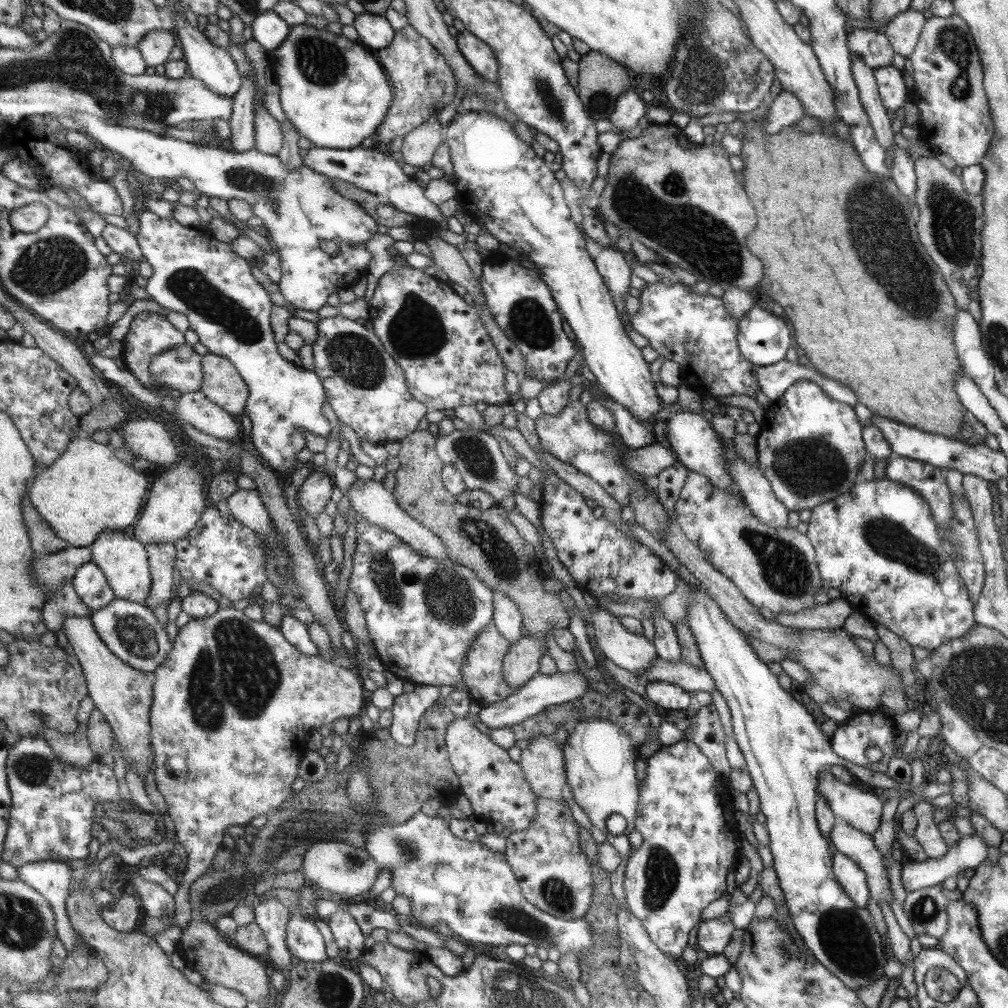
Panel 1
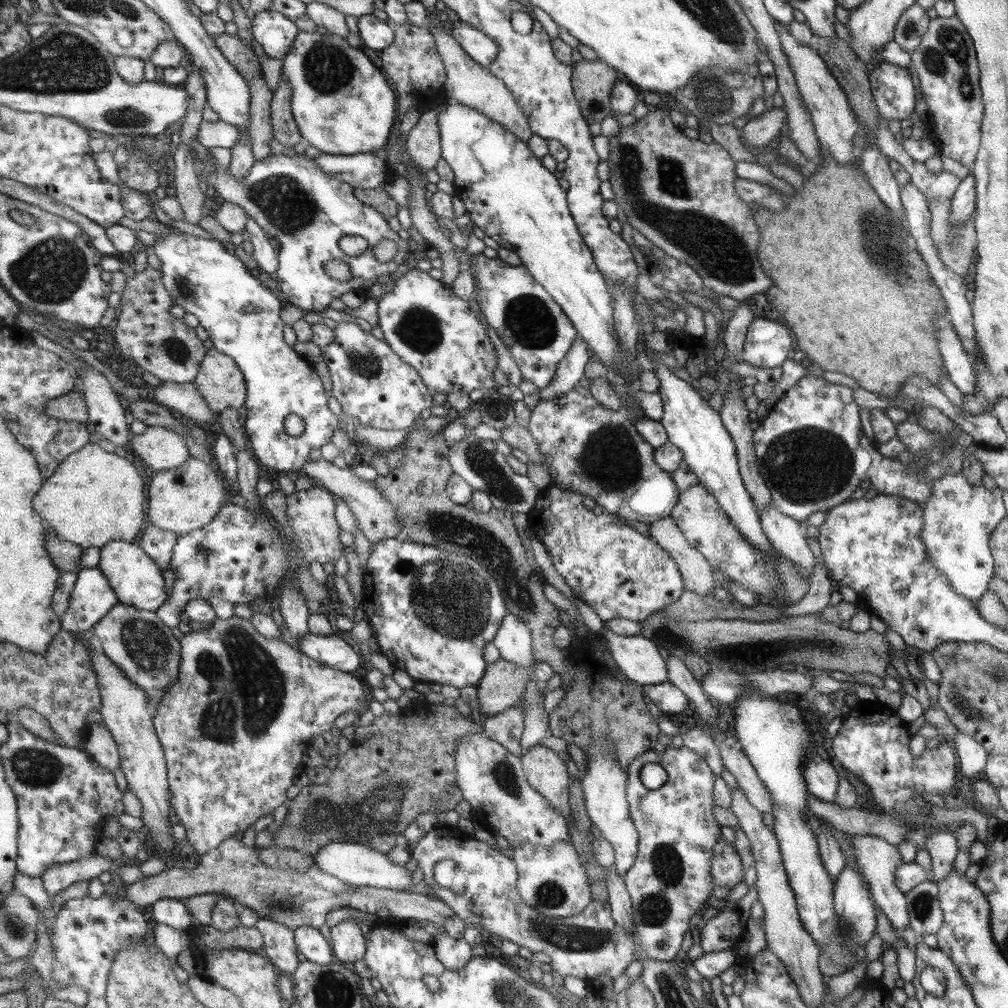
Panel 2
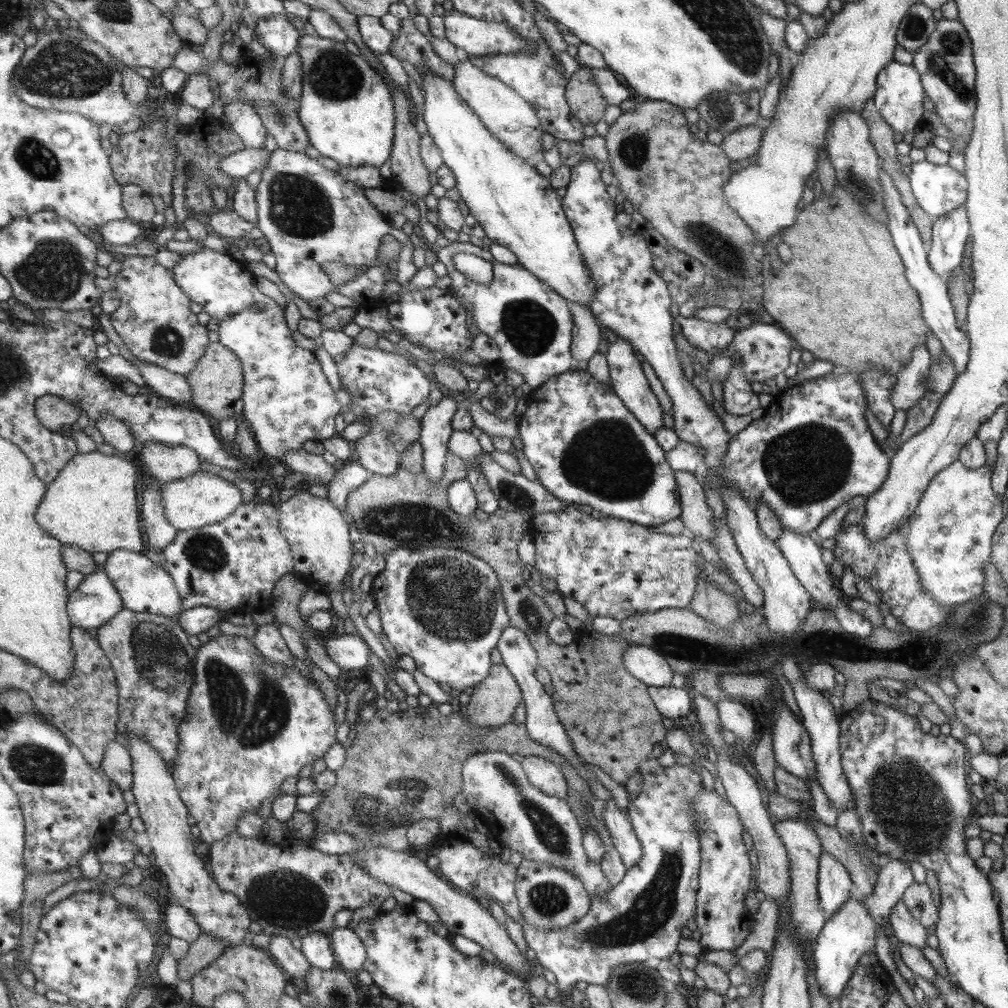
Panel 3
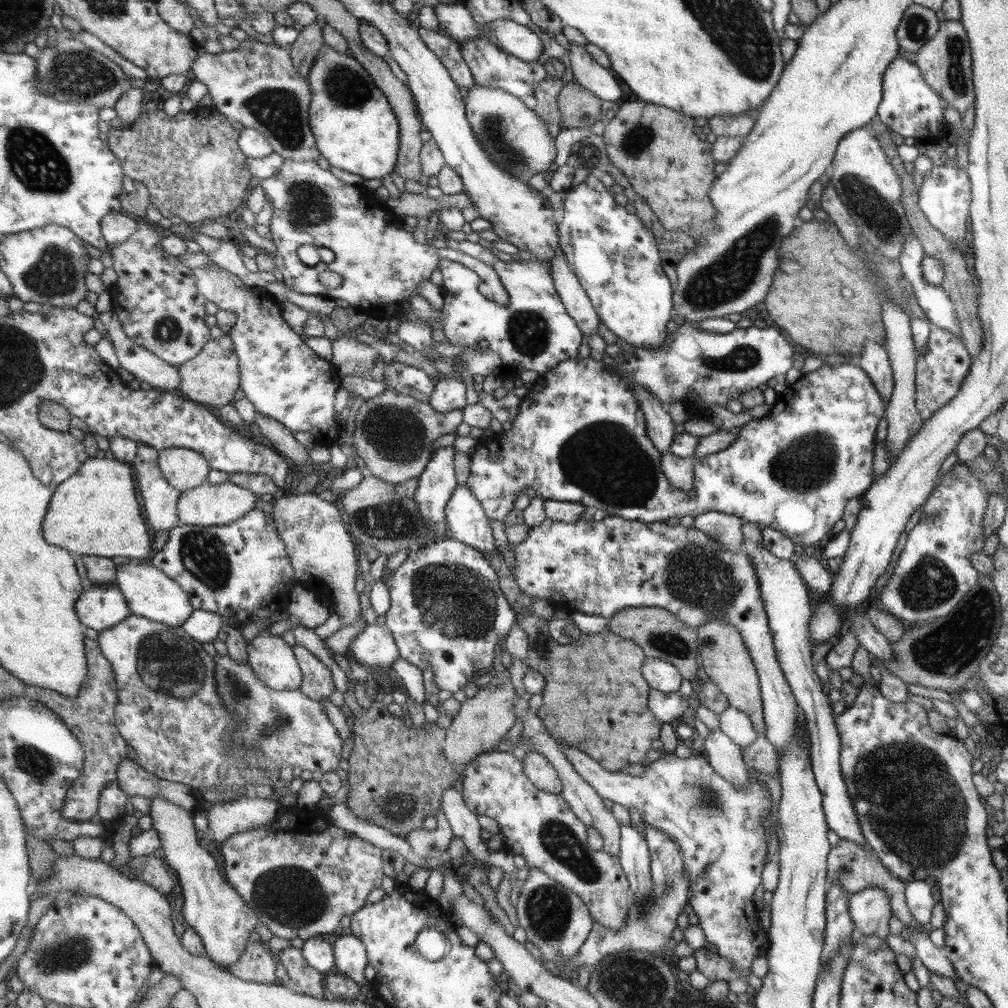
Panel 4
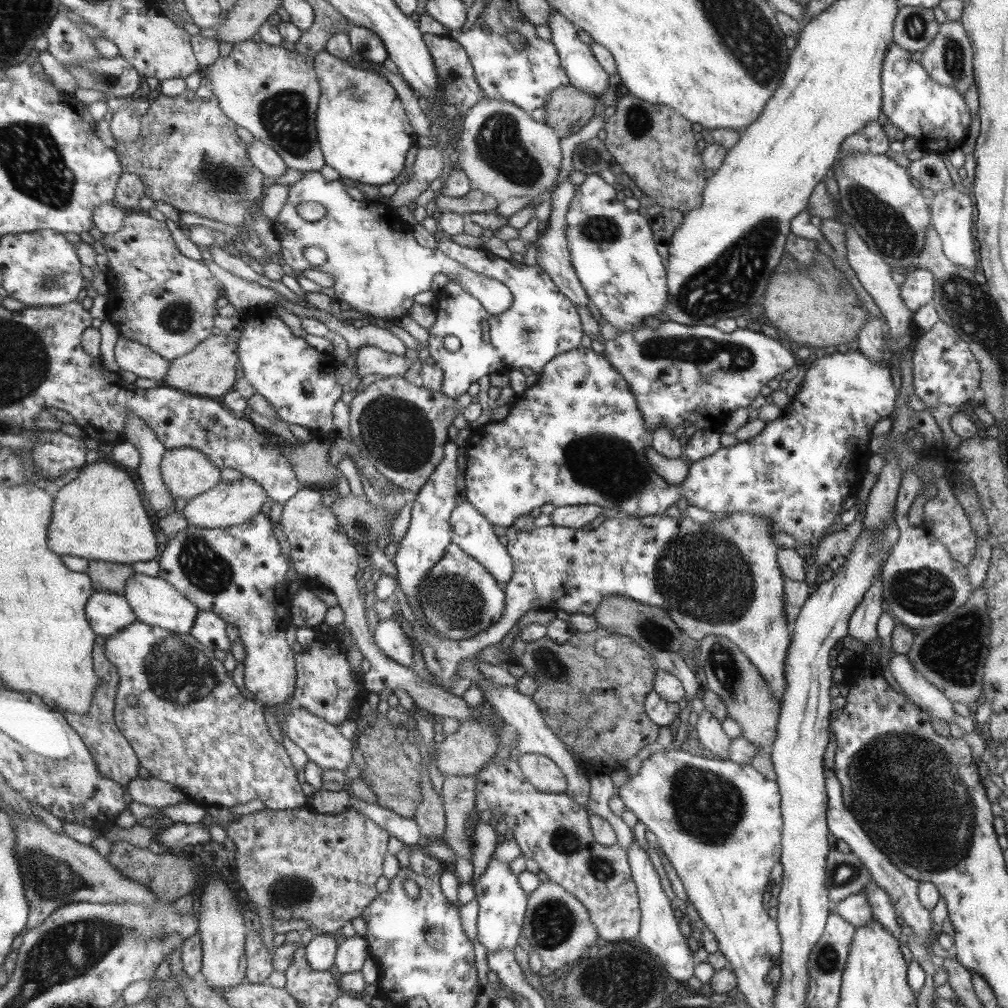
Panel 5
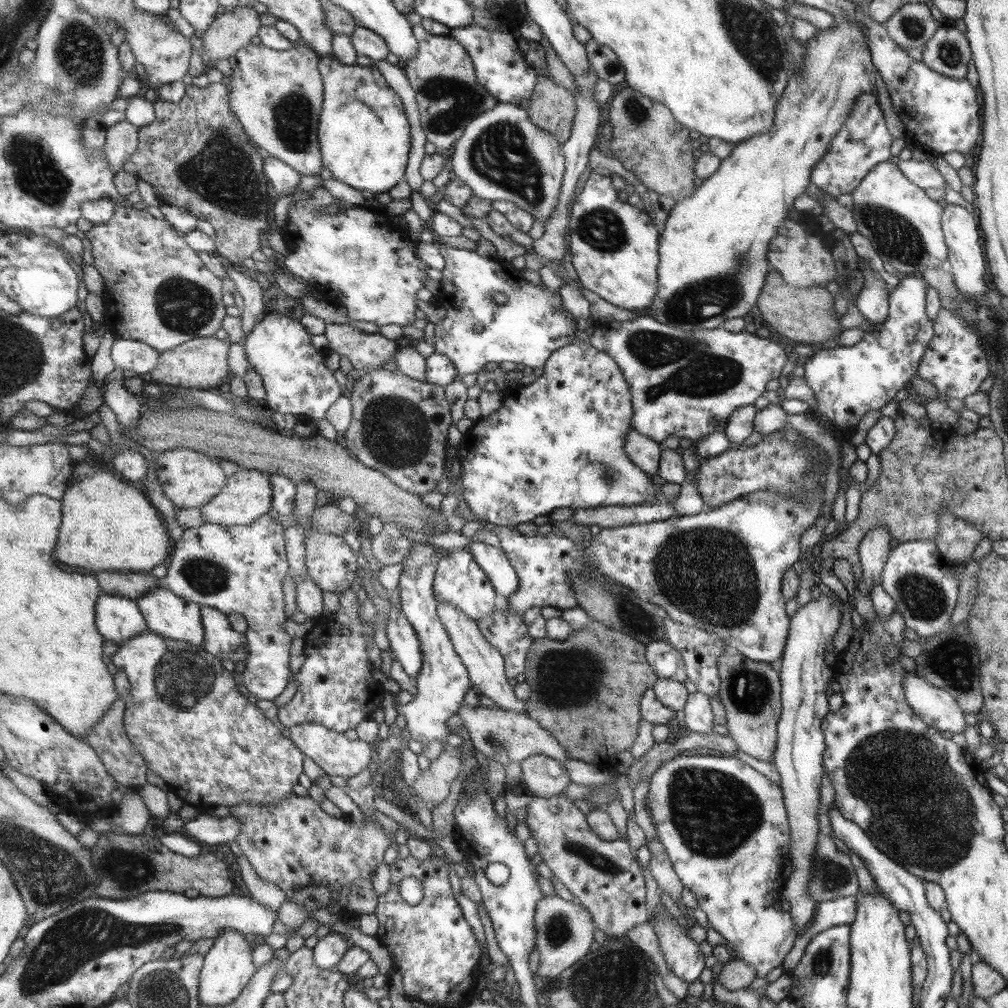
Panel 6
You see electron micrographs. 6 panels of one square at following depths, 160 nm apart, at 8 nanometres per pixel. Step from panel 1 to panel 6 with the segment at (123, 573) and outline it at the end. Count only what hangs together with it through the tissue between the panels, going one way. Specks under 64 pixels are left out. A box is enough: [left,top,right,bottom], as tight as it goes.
[136,584,205,646]

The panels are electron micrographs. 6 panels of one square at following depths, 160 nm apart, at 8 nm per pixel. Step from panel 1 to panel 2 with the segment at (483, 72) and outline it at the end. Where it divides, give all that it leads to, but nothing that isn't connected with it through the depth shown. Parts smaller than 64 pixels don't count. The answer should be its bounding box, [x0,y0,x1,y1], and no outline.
[451,21,500,68]

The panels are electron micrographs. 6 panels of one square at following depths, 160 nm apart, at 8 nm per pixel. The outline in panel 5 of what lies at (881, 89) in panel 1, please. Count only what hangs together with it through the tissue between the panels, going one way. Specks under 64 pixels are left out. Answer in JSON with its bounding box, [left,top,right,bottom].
[881,42,970,153]

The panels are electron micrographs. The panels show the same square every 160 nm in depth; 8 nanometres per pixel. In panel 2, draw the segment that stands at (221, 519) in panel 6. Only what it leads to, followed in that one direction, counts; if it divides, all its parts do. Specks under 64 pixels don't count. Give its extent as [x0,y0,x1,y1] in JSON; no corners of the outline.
[149,458,227,536]

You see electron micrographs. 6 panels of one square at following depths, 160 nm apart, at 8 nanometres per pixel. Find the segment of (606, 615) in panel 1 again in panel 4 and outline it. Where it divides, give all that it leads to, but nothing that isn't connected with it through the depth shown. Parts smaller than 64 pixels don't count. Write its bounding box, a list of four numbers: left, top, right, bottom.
[640,657,683,693]

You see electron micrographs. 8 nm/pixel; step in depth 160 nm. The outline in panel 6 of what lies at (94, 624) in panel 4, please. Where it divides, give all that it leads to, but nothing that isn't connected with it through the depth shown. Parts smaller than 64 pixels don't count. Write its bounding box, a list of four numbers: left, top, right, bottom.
[96,593,149,644]

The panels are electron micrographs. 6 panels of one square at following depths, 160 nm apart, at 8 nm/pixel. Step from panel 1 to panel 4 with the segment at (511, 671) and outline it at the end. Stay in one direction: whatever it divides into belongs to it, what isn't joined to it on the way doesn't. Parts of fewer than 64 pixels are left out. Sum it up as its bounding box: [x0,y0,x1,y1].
[442,636,516,769]

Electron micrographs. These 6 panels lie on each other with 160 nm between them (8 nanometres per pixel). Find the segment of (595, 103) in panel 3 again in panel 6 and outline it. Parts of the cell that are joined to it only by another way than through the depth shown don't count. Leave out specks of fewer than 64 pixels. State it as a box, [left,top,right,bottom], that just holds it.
[527,76,576,143]

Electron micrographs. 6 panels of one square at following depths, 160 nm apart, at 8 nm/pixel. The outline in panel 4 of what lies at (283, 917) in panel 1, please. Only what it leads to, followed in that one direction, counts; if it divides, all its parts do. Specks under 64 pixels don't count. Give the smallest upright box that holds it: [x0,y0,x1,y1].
[275,946,325,999]

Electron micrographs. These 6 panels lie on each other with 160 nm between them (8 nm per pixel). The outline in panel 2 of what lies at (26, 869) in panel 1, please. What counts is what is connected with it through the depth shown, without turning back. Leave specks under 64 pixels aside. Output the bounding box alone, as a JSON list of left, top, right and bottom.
[42,851,113,897]

